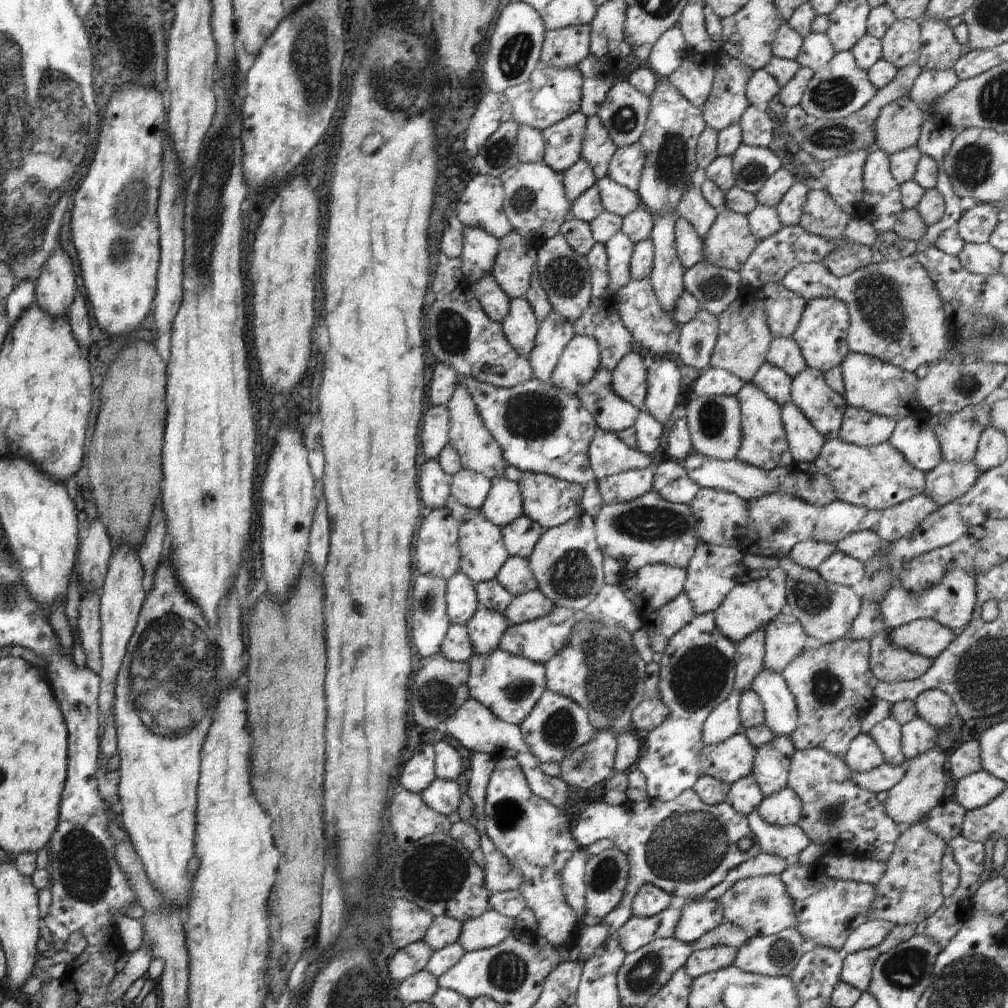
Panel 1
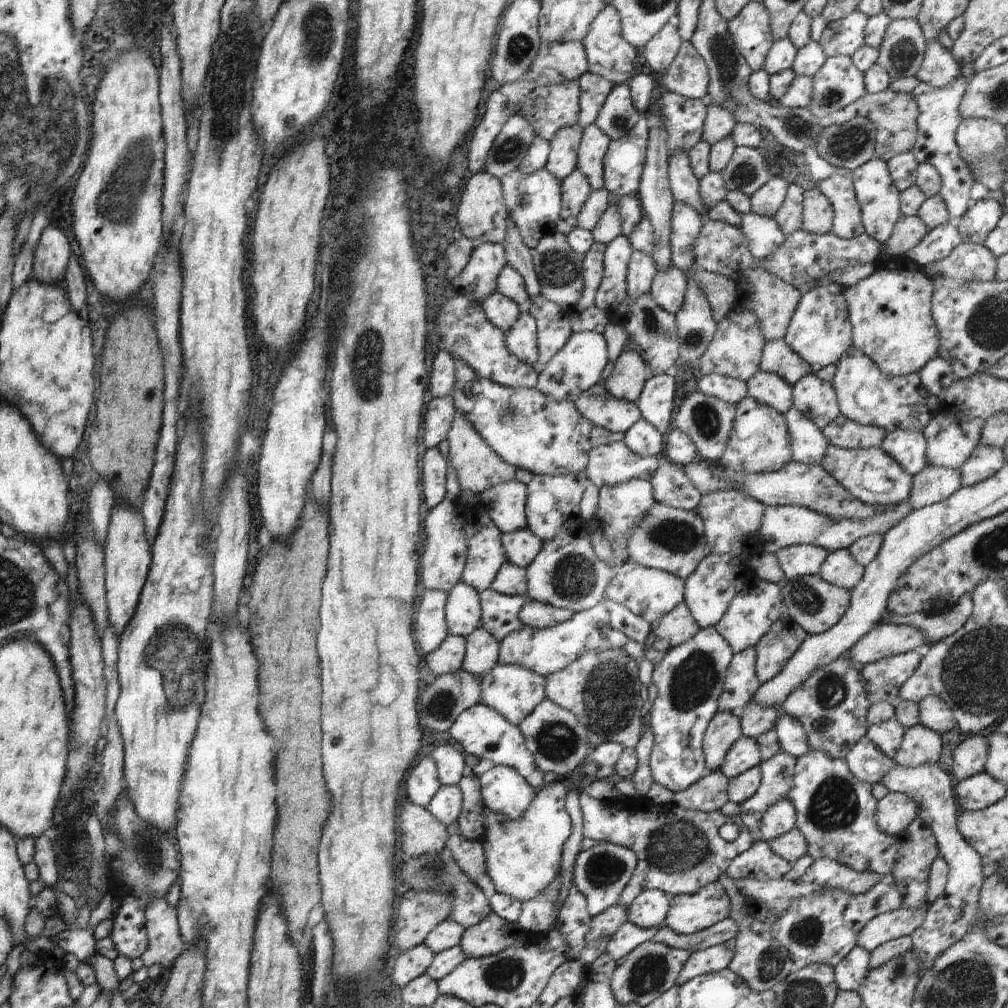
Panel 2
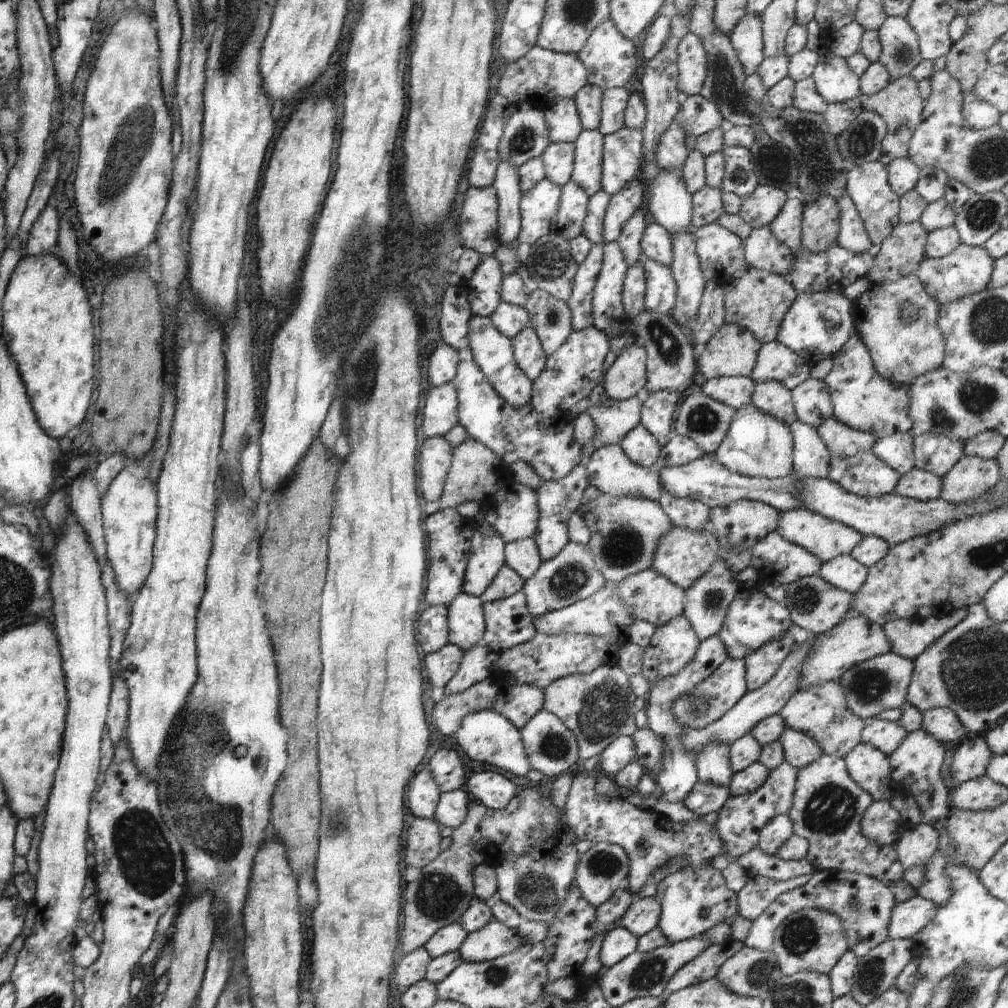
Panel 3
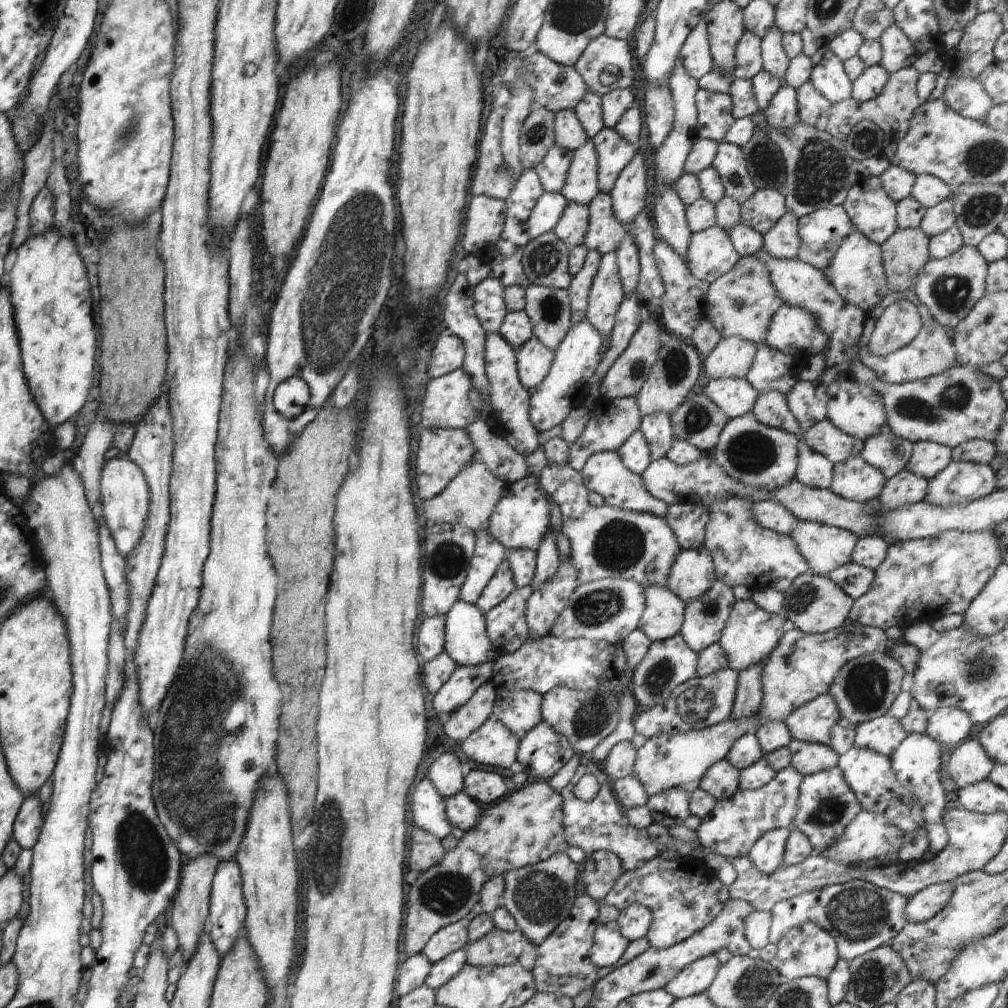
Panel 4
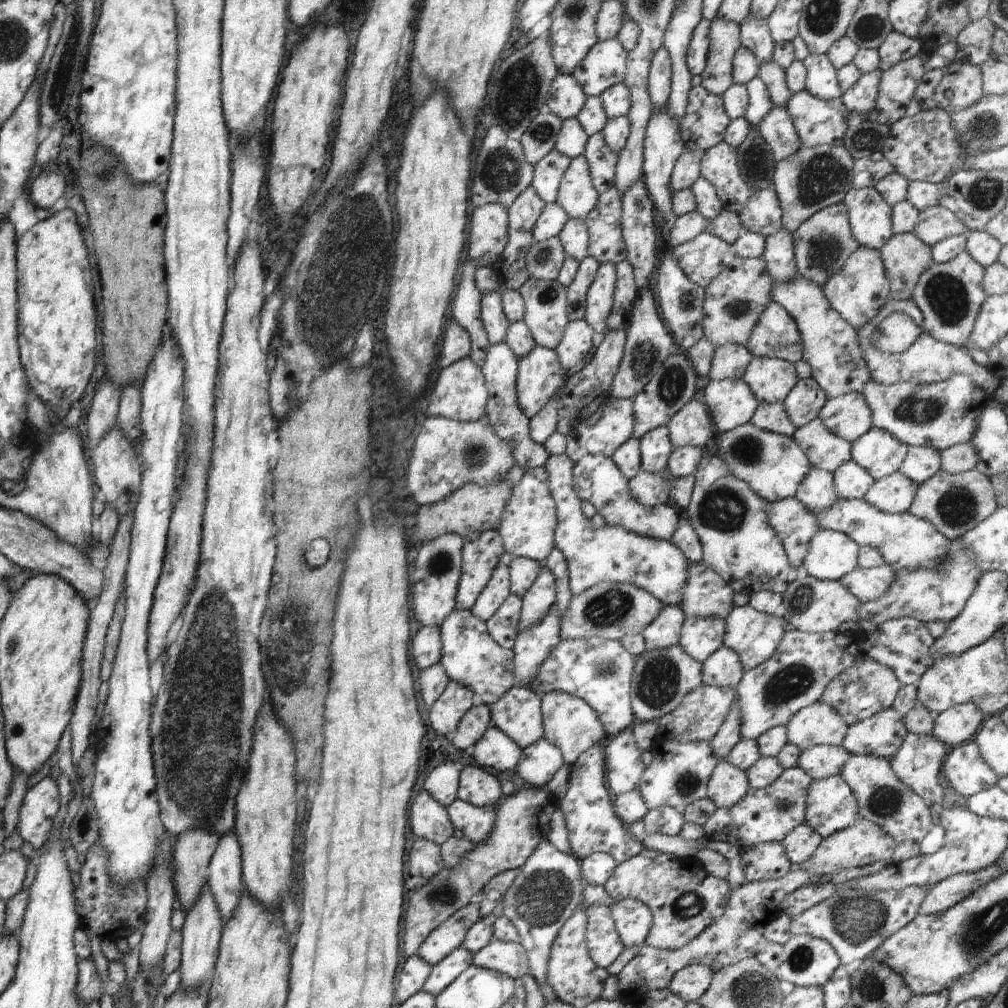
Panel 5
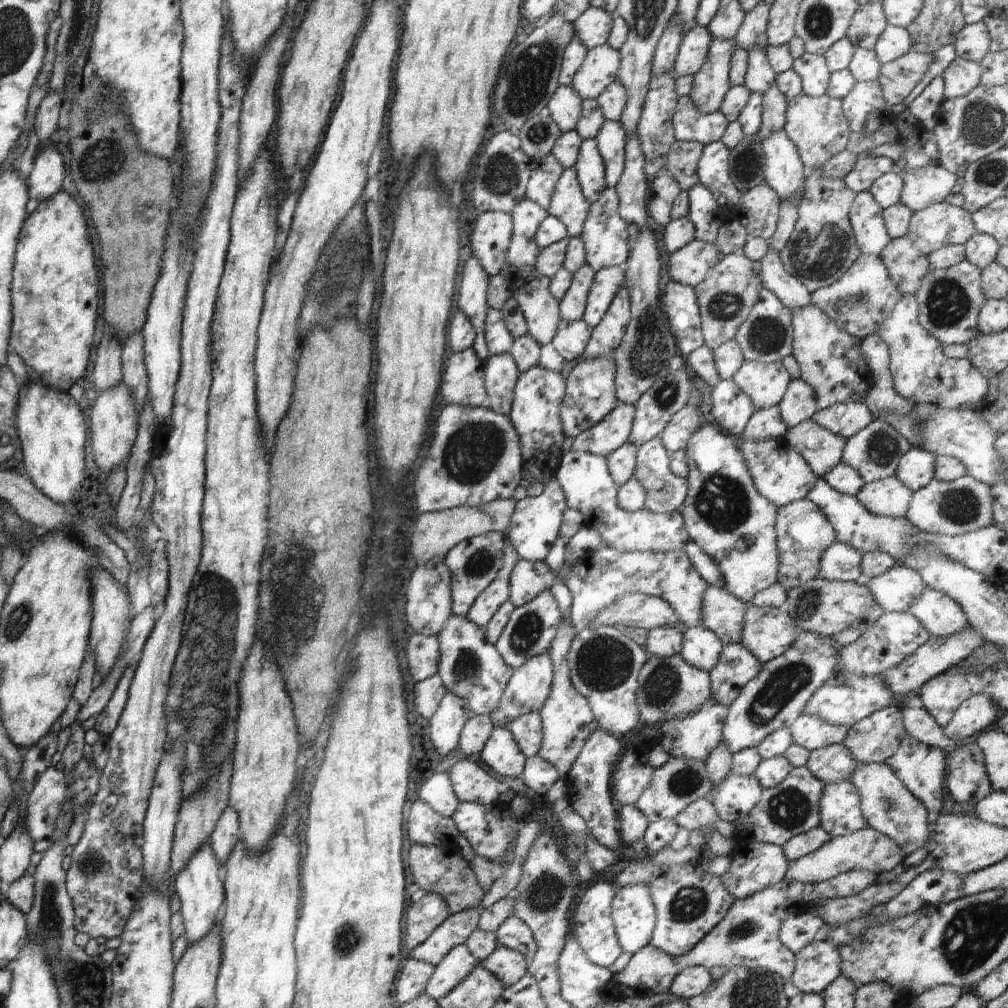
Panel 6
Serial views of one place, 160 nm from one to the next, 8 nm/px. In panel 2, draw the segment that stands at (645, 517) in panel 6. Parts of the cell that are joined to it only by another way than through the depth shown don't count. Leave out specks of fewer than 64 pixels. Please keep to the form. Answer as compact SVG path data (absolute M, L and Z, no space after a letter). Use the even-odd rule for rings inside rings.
M618 441L592 448L585 473L591 484L601 489L615 487L632 479L649 481L658 467L666 462L668 461L662 454L644 458Z

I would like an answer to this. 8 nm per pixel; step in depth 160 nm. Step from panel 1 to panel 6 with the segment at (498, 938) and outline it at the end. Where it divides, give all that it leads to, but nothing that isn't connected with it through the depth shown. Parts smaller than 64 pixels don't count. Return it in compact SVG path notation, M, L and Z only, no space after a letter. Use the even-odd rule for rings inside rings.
M499 945L486 960L479 962L479 965L496 976L506 988L513 986L527 974L528 962L522 954Z

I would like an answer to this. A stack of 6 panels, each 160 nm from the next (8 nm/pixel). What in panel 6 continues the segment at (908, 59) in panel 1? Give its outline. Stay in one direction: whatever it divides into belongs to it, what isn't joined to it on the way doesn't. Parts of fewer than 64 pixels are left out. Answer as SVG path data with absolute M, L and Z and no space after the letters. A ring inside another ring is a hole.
M888 25L878 38L874 51L882 66L908 54L912 51L912 44L907 28Z

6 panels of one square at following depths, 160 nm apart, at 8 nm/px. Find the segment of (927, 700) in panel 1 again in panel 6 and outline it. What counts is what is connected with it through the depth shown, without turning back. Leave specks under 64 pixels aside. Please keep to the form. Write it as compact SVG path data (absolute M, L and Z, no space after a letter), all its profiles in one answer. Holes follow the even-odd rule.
M976 694L954 712L952 720L942 726L942 732L952 740L971 740L991 728L1000 715L1000 708L986 694Z

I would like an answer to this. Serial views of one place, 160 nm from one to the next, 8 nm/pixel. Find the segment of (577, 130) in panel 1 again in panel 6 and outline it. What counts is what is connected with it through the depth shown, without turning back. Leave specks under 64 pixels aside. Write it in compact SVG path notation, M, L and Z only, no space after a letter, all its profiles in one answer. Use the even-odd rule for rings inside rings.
M552 154L540 159L536 162L532 177L527 184L525 199L536 202L540 208L548 211L552 194L562 174L562 164Z

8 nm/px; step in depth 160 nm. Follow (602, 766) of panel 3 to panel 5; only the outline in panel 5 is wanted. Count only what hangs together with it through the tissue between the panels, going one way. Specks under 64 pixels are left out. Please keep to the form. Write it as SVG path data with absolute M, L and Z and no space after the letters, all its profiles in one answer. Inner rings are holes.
M630 728L607 739L604 752L606 786L613 796L639 787L645 768L641 753Z

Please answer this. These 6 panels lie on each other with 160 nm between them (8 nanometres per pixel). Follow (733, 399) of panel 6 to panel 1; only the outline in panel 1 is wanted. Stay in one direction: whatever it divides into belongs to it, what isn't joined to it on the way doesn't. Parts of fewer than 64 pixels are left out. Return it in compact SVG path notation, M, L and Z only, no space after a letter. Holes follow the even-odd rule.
M708 368L694 381L694 384L698 397L712 395L735 397L745 382L727 370Z

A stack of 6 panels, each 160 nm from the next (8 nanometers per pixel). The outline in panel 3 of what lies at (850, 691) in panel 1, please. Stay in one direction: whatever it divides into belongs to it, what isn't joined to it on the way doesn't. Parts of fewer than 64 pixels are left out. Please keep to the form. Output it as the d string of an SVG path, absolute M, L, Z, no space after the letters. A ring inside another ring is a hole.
M828 681L823 685L807 687L794 693L780 710L787 728L811 736L826 755L843 759L861 742L862 729L869 723L858 718L846 704L846 699L838 681Z

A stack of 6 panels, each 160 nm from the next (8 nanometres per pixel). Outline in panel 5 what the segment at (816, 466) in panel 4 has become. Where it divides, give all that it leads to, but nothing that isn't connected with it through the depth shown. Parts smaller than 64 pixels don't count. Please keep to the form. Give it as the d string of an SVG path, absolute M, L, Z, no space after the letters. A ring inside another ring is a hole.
M810 465L808 474L798 486L795 498L813 514L822 514L839 500L833 473Z

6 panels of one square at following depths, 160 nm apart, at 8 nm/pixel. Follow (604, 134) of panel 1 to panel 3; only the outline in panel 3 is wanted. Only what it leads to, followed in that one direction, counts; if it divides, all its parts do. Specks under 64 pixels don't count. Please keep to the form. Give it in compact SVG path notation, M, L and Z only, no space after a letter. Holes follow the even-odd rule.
M583 129L575 144L571 182L579 186L588 196L596 194L601 185L604 135L598 130Z

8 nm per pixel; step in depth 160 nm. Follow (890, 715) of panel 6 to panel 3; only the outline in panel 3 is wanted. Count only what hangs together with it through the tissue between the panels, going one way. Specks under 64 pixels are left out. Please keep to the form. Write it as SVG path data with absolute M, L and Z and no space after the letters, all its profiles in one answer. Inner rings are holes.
M874 718L862 729L861 742L871 744L890 756L896 752L902 741L908 736L905 728L897 722Z

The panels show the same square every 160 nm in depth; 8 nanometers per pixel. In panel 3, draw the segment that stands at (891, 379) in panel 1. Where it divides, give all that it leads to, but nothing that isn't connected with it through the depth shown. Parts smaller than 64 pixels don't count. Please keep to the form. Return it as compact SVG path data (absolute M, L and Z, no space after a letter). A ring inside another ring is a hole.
M858 335L848 339L832 360L832 368L823 381L831 396L834 417L846 426L873 434L877 439L909 432L913 421L907 412L908 385L898 386L883 379L876 372L870 353Z

